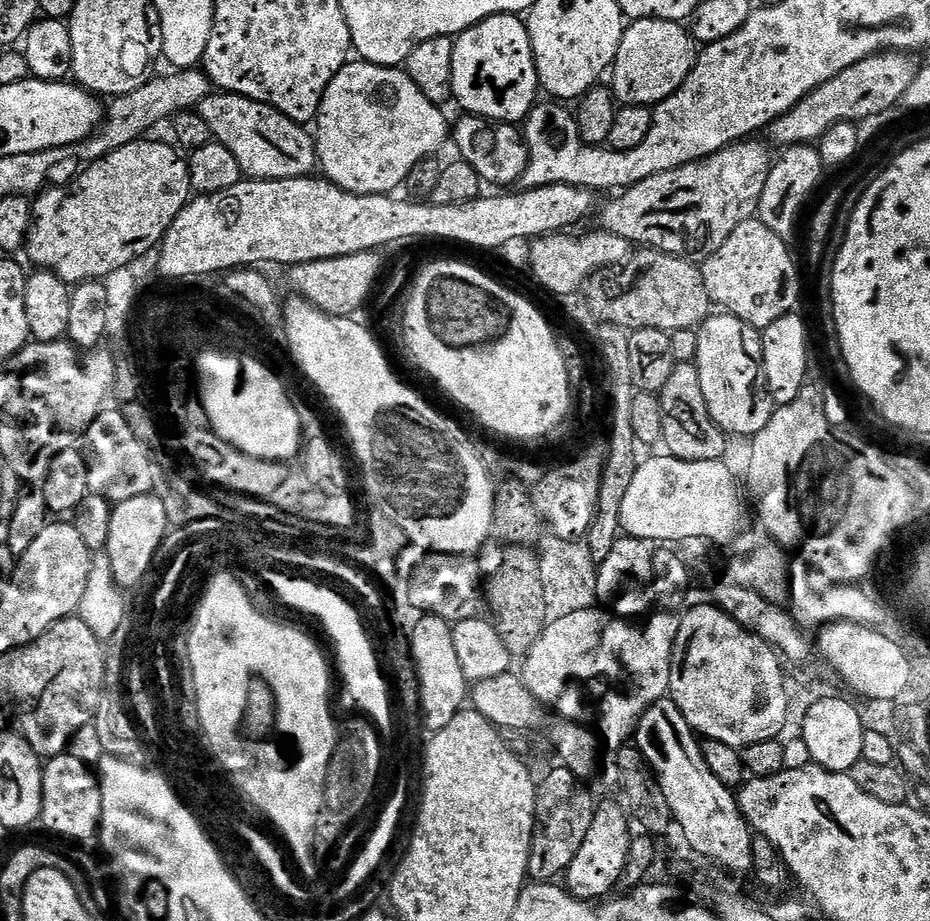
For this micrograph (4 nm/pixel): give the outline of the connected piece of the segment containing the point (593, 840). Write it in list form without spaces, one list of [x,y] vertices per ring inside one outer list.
[[[601,803],[597,807],[594,822],[590,822],[590,830],[586,834],[586,842],[582,842],[582,850],[578,850],[574,862],[570,862],[568,867],[566,887],[571,896],[576,896],[579,900],[596,902],[607,897],[611,893],[608,891],[619,885],[620,876],[628,864],[628,851],[634,842],[634,836],[628,833],[630,820],[625,809],[617,804]]]

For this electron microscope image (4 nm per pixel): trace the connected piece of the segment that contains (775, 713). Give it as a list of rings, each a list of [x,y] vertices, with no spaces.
[[[707,603],[700,604],[697,608],[689,607],[680,616],[678,638],[674,642],[670,666],[670,698],[678,706],[678,710],[682,710],[692,731],[704,740],[717,740],[739,750],[754,746],[754,742],[777,739],[779,730],[786,721],[787,706],[783,689],[786,672],[785,669],[780,669],[781,661],[777,653],[763,640],[753,636],[737,620],[717,608],[715,603]]]

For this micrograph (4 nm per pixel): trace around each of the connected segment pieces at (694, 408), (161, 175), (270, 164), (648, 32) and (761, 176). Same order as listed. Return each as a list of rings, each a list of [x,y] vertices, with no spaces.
[[[695,363],[676,364],[670,378],[666,378],[666,386],[658,393],[662,410],[662,444],[671,455],[679,460],[694,462],[710,462],[724,460],[724,451],[730,443],[729,437],[710,418],[710,410],[706,406],[706,398],[702,394],[702,382],[698,379]]]
[[[141,138],[122,146],[97,164],[85,168],[67,186],[49,187],[35,197],[26,252],[28,250],[28,256],[36,263],[37,269],[54,273],[69,286],[100,282],[118,267],[135,262],[139,255],[159,245],[174,218],[188,203],[192,183],[188,177],[187,159],[183,155],[180,157],[181,153],[171,143],[159,144],[152,139]]]
[[[220,92],[206,97],[198,111],[206,126],[210,126],[213,141],[226,146],[226,150],[238,158],[238,166],[245,177],[285,180],[312,176],[317,171],[313,133],[305,125],[294,123],[276,108],[234,92]]]
[[[634,20],[620,36],[616,60],[610,69],[610,87],[621,105],[655,106],[682,86],[694,63],[693,41],[685,25],[674,20]]]
[[[737,142],[727,148],[718,150],[701,160],[690,162],[686,166],[678,166],[674,170],[666,170],[662,174],[654,174],[633,188],[625,188],[604,208],[600,220],[603,231],[618,234],[618,238],[626,238],[629,245],[639,246],[644,250],[665,252],[671,256],[685,258],[707,257],[716,251],[732,231],[742,222],[753,219],[757,215],[760,195],[766,186],[770,155],[760,144]]]

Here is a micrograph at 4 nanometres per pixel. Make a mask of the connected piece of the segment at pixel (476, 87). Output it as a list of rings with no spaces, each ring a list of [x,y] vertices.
[[[519,15],[491,16],[455,37],[452,95],[465,113],[489,122],[519,125],[527,121],[528,113],[537,103],[539,88],[528,25]]]

